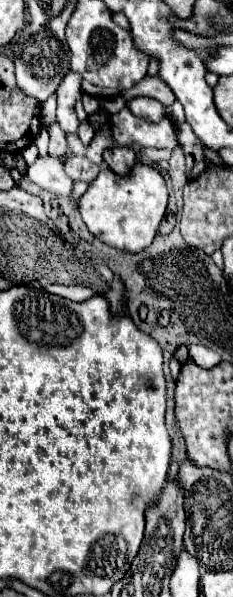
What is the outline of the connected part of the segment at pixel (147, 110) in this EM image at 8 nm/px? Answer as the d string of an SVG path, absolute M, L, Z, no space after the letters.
M135 97L127 103L127 107L133 115L153 121L153 123L161 119L161 115L165 115L165 107L157 99L151 99L151 97Z

